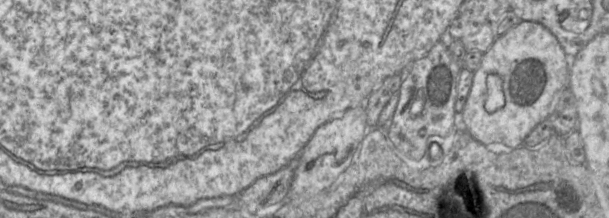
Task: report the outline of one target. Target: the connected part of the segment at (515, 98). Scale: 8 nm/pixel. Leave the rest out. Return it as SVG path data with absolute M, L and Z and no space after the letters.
M521 21L516 26L508 30L505 34L498 35L492 46L482 57L479 68L473 72L473 82L465 107L462 112L462 120L465 130L478 142L483 145L491 143L501 143L511 148L524 145L524 140L530 132L542 121L546 120L554 108L554 104L559 94L568 86L569 83L570 58L563 51L557 38L540 23L533 21Z

